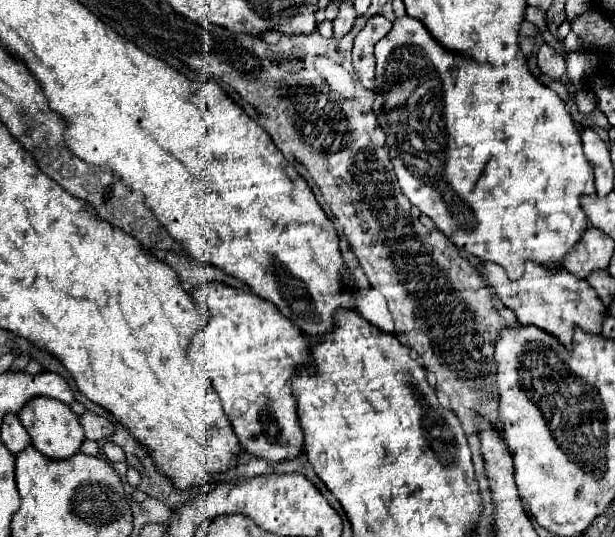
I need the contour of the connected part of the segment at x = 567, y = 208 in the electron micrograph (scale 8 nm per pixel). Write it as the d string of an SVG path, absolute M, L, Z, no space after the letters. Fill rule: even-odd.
M402 16L396 18L396 22L392 24L392 30L388 32L388 36L384 36L378 44L376 44L376 98L374 98L374 114L380 122L380 128L386 134L386 146L390 150L390 162L394 166L398 184L402 194L410 200L412 206L418 206L422 214L426 214L438 230L442 230L458 248L466 250L468 254L480 258L480 260L488 260L494 264L500 264L506 274L516 280L524 274L524 262L526 260L534 260L546 266L562 266L562 258L566 252L572 250L572 246L576 244L576 238L582 236L584 228L588 226L588 218L582 212L578 198L582 194L596 194L594 192L594 176L592 176L592 166L588 164L588 160L584 158L582 152L582 144L580 144L580 132L574 124L574 120L570 118L566 104L560 100L560 96L544 86L528 68L528 60L522 54L522 50L516 50L514 60L500 64L492 64L492 62L478 62L474 58L468 58L460 52L452 52L446 50L442 44L438 44L436 38L432 38L432 34L428 32L428 28L412 18L412 16Z

